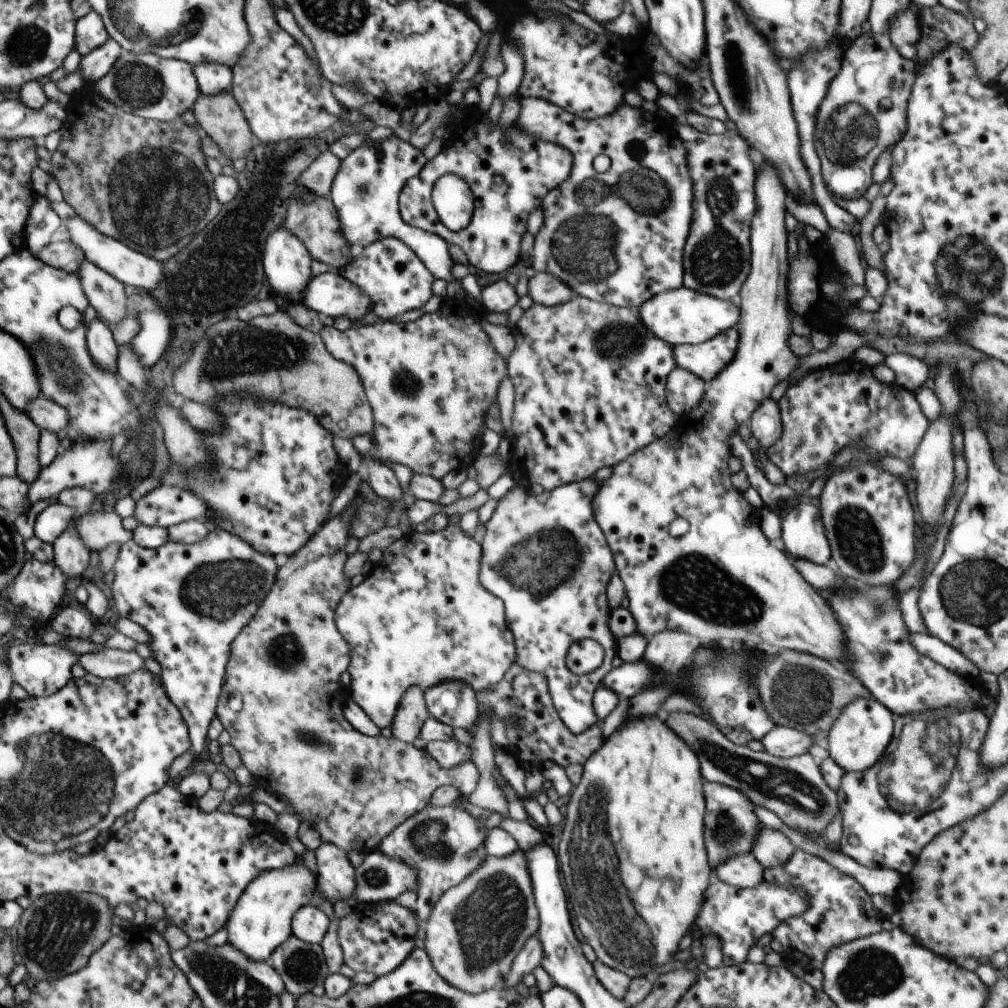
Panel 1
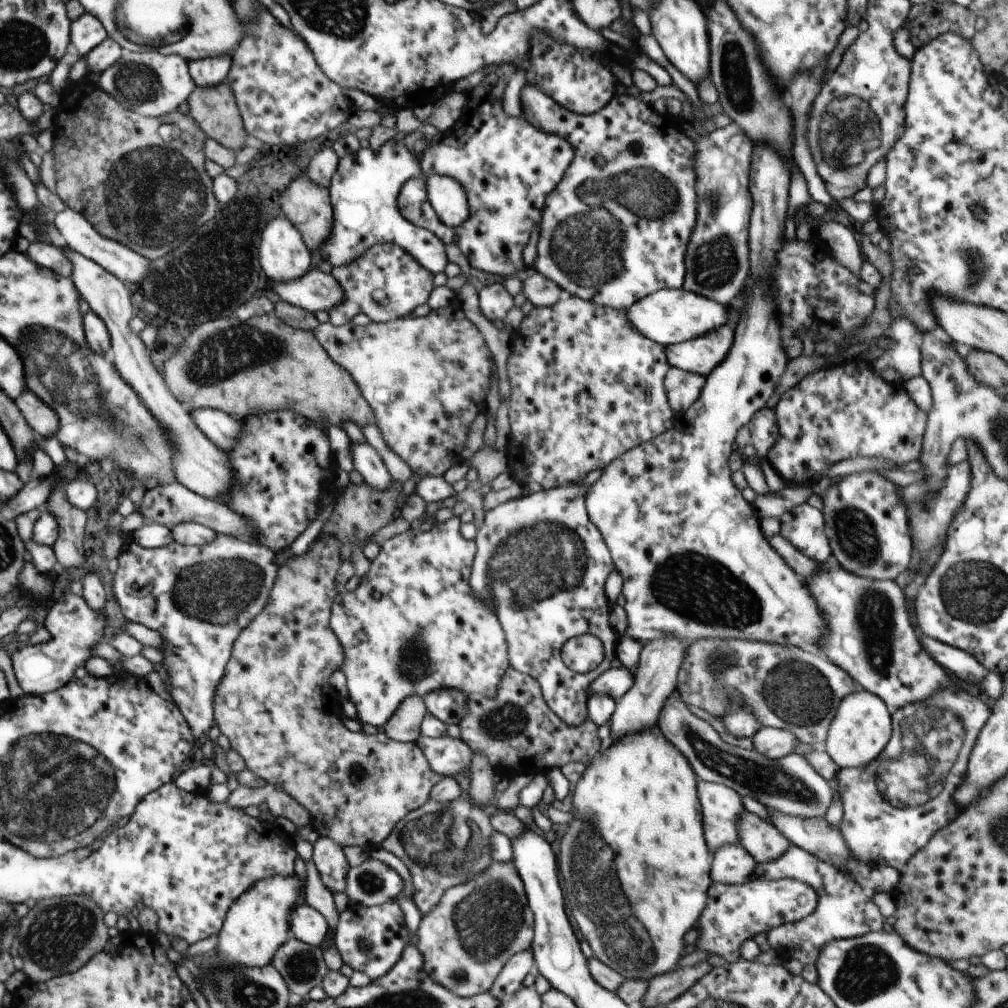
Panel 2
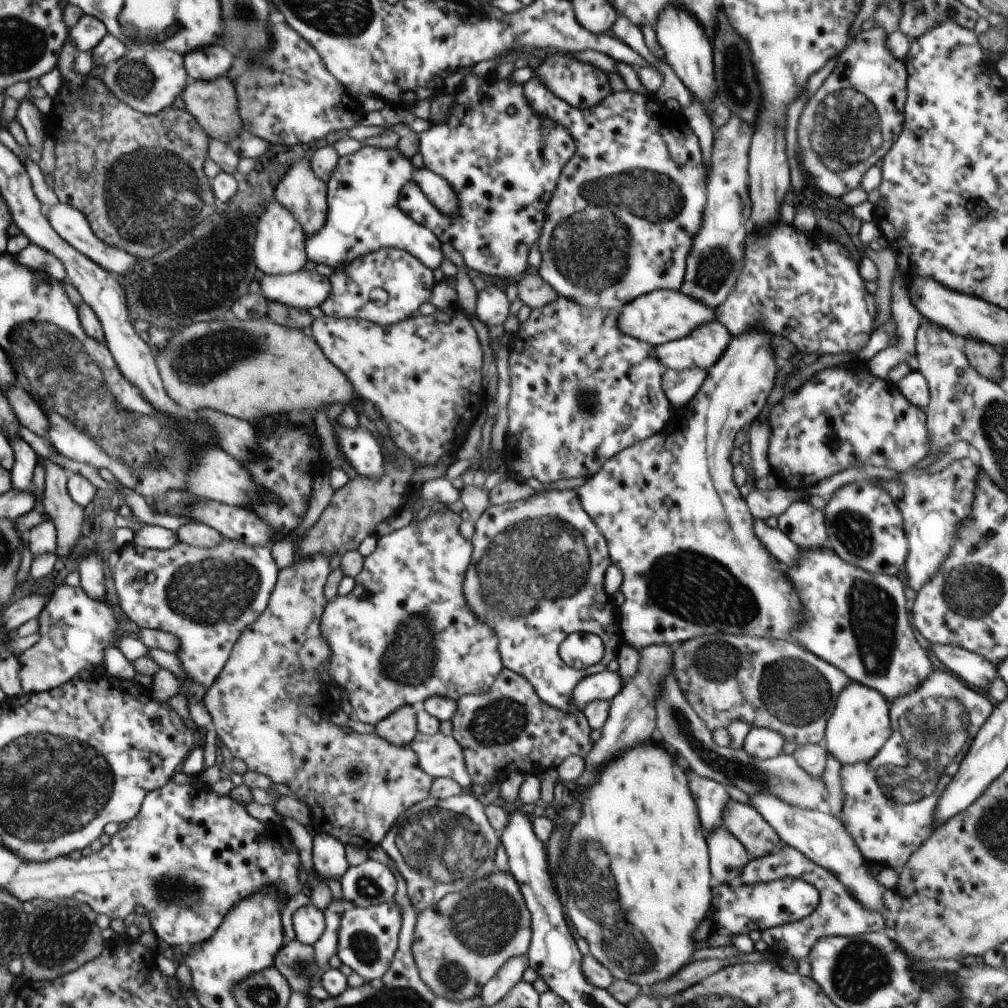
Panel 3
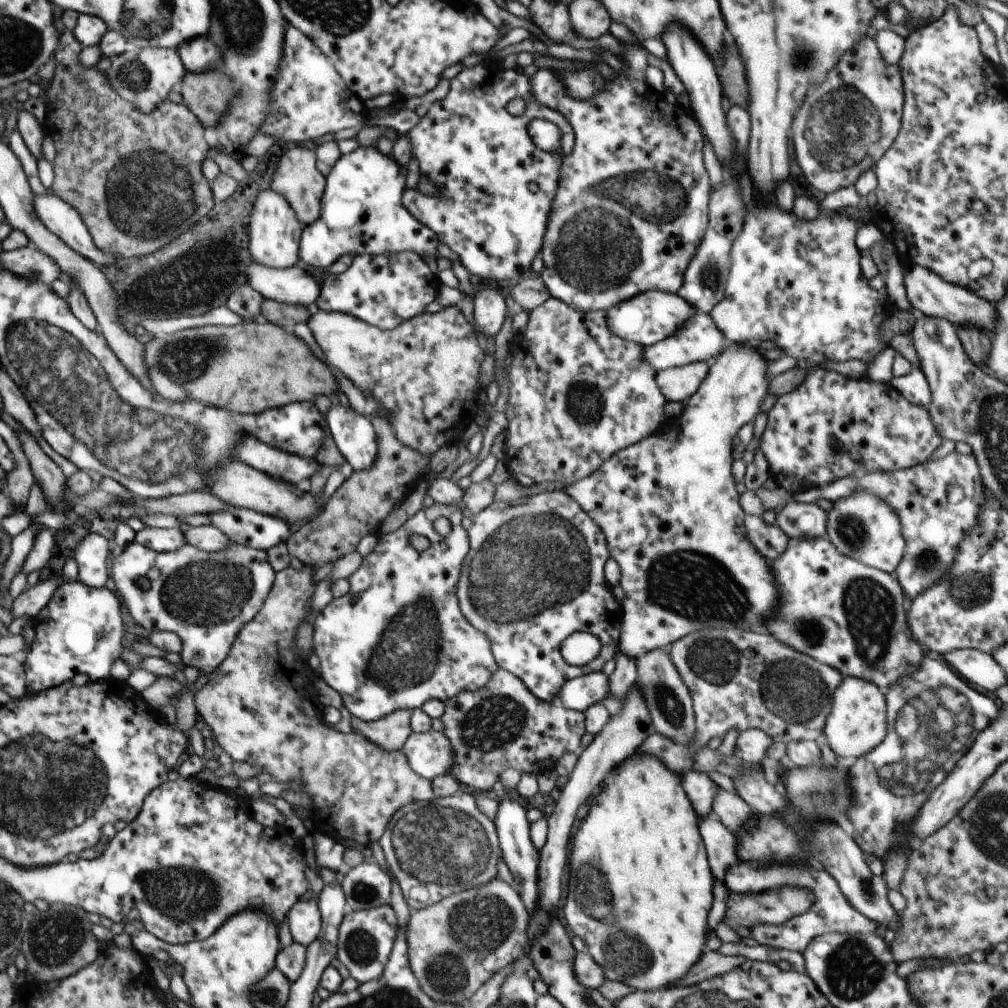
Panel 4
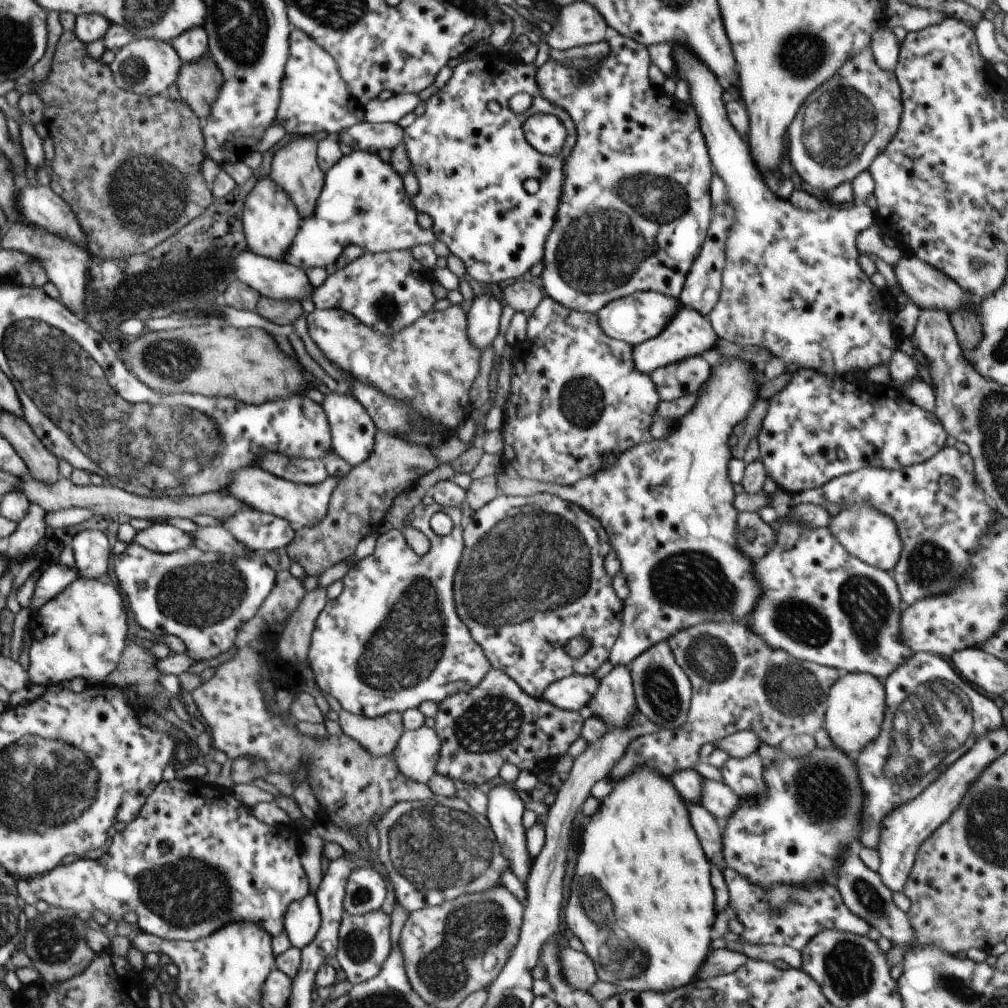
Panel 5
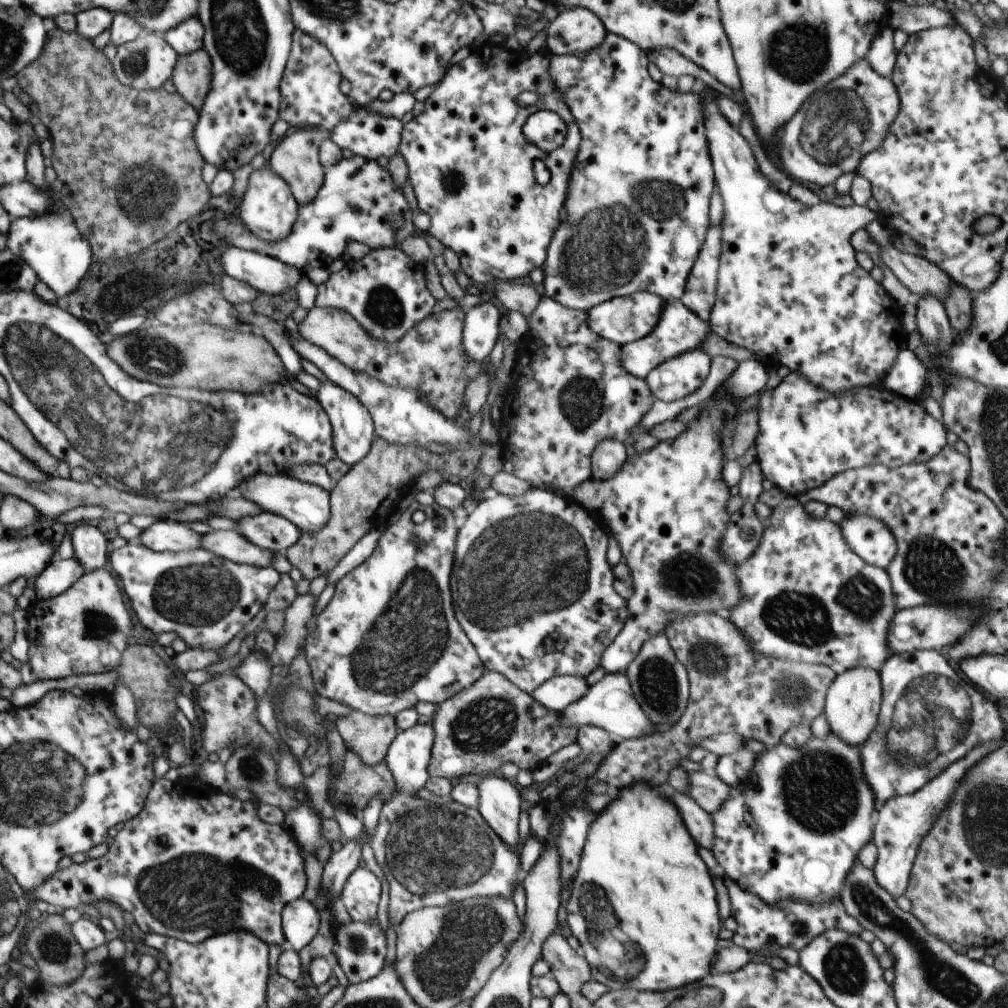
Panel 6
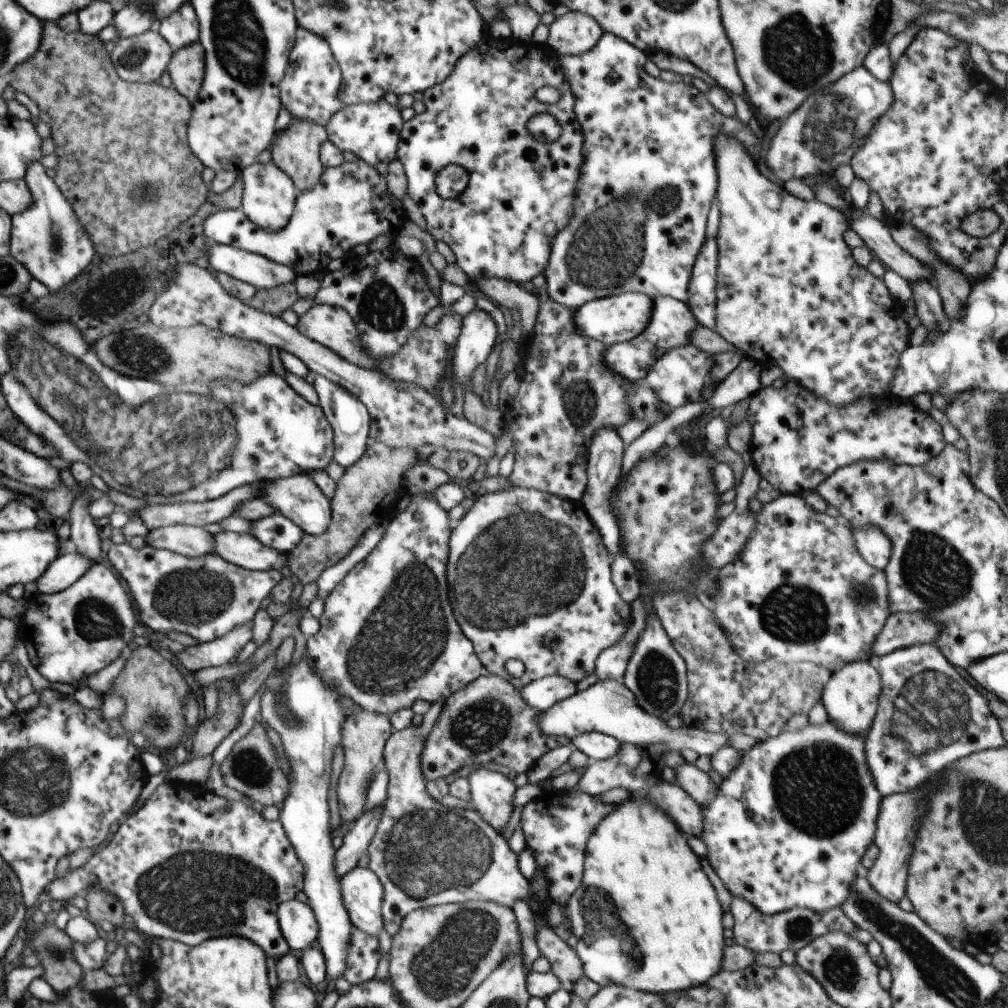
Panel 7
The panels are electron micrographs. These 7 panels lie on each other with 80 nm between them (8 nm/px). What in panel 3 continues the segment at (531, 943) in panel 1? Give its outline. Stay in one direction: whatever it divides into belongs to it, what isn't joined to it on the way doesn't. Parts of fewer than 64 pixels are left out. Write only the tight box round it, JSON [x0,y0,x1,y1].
[480,956,526,1007]

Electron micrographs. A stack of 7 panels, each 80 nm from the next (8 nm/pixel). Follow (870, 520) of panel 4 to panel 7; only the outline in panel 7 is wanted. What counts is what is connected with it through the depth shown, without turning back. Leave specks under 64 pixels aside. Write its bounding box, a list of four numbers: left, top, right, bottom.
[851,525,892,571]

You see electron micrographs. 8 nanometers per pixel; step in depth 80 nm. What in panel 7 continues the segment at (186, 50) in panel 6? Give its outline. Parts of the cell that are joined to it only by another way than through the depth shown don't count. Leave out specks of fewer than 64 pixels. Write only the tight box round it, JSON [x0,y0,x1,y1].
[156,2,199,51]

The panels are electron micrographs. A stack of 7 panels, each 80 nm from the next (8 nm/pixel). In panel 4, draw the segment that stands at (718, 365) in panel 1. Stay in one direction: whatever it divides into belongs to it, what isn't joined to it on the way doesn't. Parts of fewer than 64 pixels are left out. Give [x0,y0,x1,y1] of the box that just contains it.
[643,312,727,371]

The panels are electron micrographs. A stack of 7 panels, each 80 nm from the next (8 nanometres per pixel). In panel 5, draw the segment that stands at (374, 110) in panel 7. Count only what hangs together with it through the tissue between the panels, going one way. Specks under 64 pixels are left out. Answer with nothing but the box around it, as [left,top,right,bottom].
[339,120,403,154]

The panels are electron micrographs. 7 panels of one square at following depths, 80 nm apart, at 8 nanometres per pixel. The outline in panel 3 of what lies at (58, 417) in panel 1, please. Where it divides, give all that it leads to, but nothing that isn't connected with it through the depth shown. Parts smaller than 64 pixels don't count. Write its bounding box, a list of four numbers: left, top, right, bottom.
[3,386,51,438]

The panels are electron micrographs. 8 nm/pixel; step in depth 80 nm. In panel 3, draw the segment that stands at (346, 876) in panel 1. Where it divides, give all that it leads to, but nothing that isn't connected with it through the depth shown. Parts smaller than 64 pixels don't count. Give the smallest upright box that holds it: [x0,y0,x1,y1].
[313,834,348,880]

